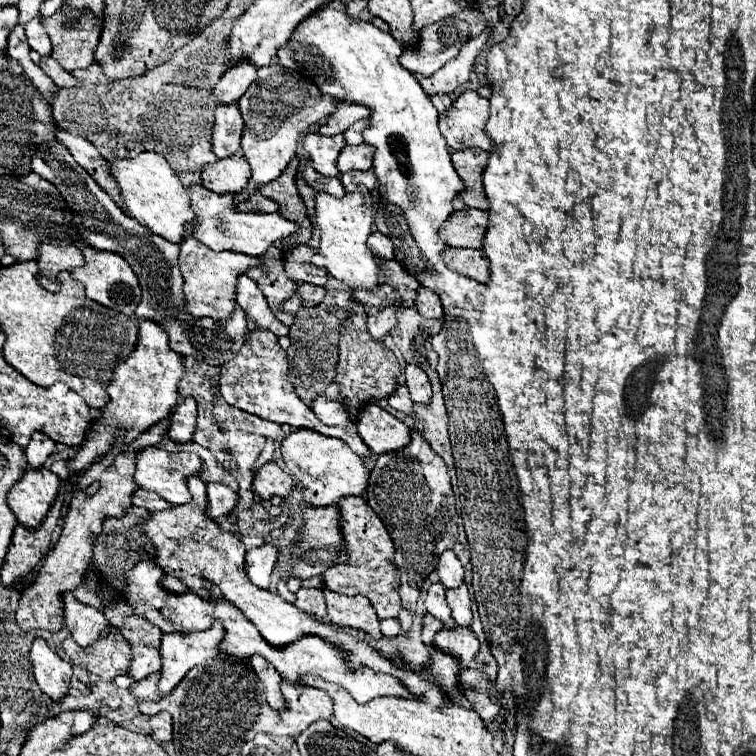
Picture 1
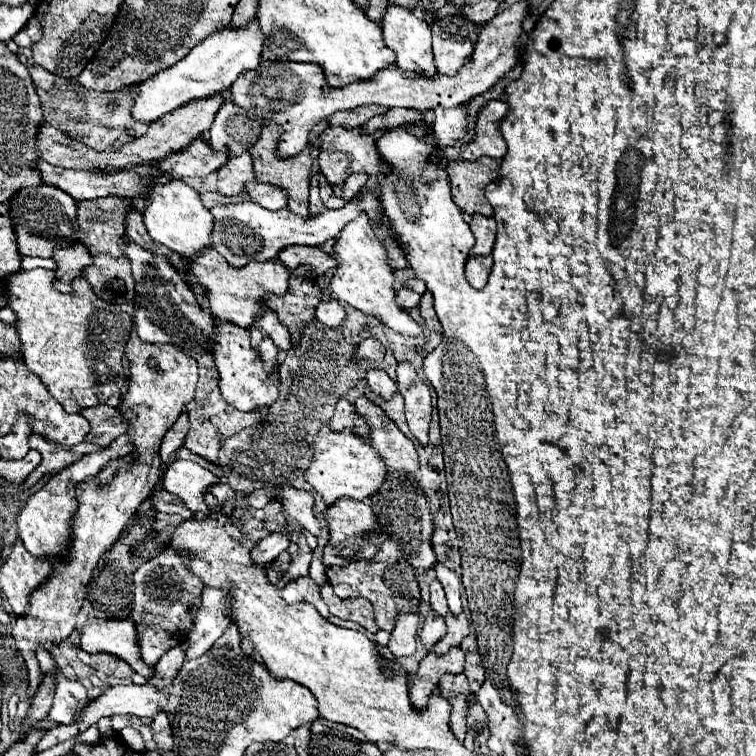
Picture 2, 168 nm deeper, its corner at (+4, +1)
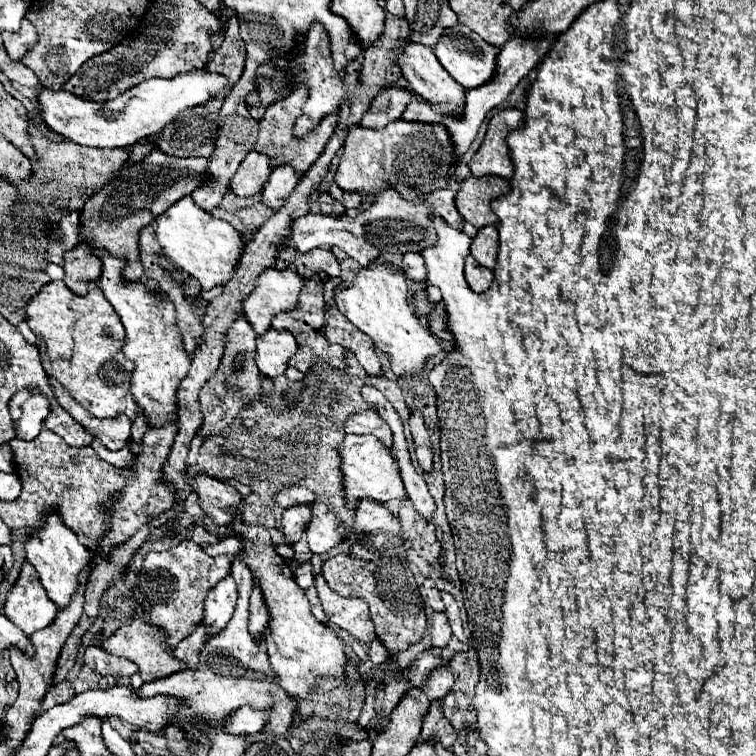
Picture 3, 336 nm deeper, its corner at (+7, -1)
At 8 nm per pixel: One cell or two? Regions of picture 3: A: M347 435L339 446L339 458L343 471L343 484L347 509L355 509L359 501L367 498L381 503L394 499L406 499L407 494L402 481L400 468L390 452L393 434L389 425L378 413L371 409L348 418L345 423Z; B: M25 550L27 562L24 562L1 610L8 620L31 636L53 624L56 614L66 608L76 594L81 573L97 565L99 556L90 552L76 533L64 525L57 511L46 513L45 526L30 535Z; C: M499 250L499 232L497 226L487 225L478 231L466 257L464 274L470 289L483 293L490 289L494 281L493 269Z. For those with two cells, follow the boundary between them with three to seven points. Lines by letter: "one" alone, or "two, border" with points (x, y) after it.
A: two, border (347, 434), (370, 433), (389, 448)
B: two, border (27, 561), (37, 573), (39, 583), (45, 595), (58, 611)
C: two, border (470, 253), (481, 266), (486, 266), (492, 270)

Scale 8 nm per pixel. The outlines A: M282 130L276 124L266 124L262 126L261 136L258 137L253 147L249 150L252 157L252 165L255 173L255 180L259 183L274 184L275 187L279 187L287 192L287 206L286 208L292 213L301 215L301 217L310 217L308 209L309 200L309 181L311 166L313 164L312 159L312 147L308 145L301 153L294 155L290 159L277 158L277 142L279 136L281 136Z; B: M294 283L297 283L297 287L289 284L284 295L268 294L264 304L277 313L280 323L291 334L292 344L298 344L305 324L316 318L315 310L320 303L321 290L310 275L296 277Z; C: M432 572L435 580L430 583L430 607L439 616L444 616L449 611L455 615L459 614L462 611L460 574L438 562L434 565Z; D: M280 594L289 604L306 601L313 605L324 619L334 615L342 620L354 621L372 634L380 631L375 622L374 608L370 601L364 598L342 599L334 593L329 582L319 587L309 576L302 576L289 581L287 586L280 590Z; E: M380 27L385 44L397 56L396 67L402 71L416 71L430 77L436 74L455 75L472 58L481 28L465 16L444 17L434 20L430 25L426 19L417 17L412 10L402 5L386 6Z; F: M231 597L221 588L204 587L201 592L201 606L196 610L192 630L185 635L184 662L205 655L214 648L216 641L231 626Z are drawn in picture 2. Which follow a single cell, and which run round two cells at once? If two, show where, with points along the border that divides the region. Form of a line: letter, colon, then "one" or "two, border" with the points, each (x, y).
A: one
B: one
C: two, border (435, 579), (440, 583), (444, 591), (447, 607), (450, 610)
D: two, border (320, 587), (320, 596), (324, 600), (330, 614)
E: two, border (431, 25), (429, 27), (431, 32), (431, 52), (433, 64), (438, 73)
F: one

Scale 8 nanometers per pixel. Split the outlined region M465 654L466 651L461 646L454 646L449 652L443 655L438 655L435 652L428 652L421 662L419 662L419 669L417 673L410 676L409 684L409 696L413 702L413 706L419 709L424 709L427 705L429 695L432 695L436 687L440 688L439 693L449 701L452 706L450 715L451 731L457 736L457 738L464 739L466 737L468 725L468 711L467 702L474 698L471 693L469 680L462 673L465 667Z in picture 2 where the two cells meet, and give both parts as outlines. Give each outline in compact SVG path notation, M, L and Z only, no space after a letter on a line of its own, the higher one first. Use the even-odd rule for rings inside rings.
M454 646L443 655L430 651L421 659L417 673L410 676L409 696L414 707L425 708L429 695L432 695L443 675L458 674L464 670L465 654L464 648Z
M462 672L445 674L440 678L438 687L440 688L440 695L446 701L449 701L450 706L452 706L450 715L451 731L457 738L464 739L469 728L467 702L474 698L469 680Z

